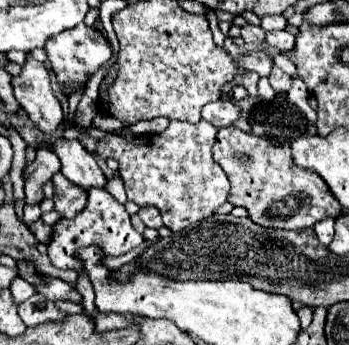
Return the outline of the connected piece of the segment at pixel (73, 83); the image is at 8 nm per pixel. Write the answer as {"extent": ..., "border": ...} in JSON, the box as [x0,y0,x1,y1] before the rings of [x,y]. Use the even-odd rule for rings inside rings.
{"extent":[45,22,113,96],"border":[[[81,22],[79,26],[71,28],[71,30],[65,30],[53,38],[47,40],[47,46],[45,46],[45,52],[47,52],[47,58],[53,66],[53,72],[57,76],[57,84],[59,88],[63,90],[63,94],[67,96],[67,92],[75,92],[79,88],[85,88],[85,84],[89,82],[89,78],[101,70],[113,56],[111,52],[111,44],[107,42],[107,38],[103,36],[103,32],[95,30],[93,26],[87,26],[85,22]]]}

